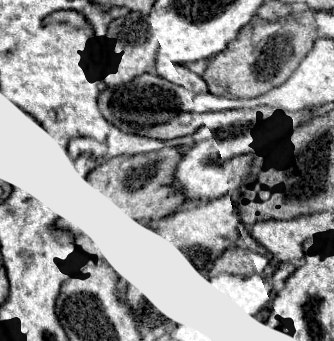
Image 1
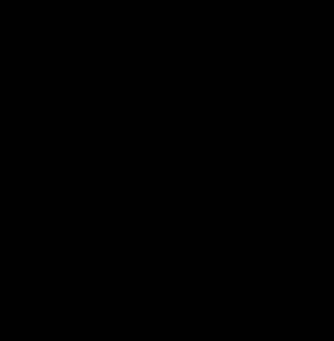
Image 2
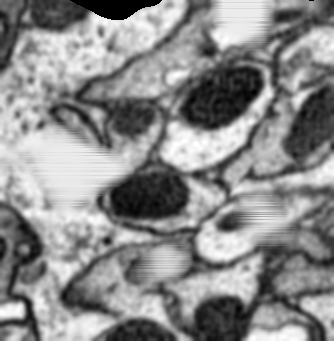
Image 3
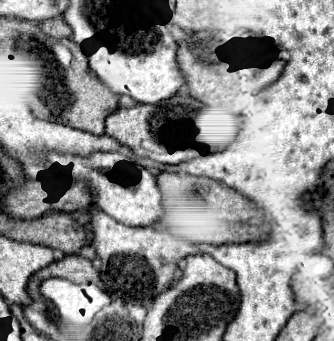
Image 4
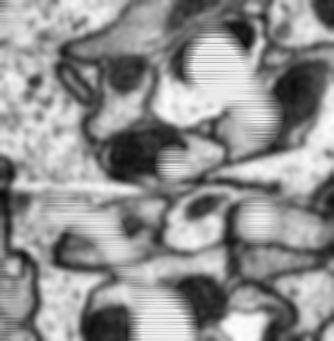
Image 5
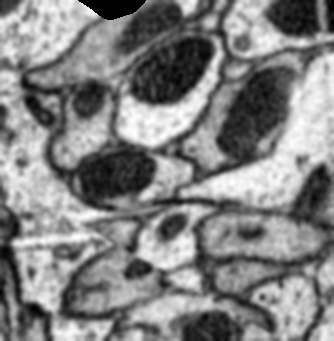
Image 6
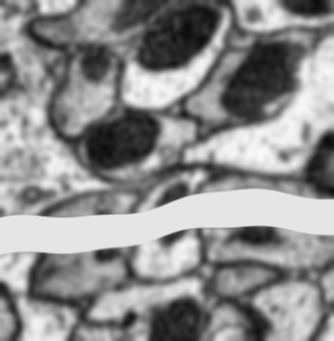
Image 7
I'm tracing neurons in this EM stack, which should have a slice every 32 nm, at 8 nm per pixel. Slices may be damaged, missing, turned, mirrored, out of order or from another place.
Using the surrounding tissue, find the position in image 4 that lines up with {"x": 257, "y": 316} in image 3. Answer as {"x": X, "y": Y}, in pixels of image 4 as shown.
{"x": 89, "y": 272}

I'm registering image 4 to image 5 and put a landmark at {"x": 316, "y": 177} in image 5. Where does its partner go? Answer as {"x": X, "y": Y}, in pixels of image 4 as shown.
{"x": 15, "y": 148}

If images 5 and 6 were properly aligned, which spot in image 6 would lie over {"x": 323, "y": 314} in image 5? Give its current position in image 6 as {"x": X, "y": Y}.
{"x": 306, "y": 320}

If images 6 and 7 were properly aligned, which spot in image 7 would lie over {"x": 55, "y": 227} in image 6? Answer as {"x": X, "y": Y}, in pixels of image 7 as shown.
{"x": 25, "y": 169}

